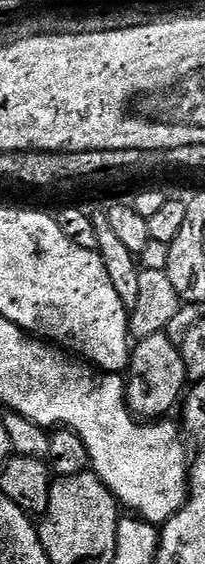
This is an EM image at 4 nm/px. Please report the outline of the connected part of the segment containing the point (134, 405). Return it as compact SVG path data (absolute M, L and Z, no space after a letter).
M168 334L136 340L125 379L125 399L134 415L145 421L157 421L168 416L165 414L182 402L186 387L187 372L180 346L170 341Z

